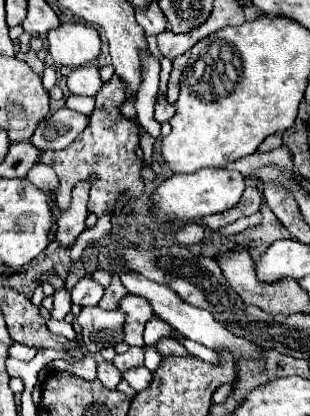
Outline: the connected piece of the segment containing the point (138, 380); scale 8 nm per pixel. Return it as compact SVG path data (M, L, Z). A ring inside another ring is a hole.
M145 366L127 370L127 372L123 374L123 378L125 378L125 380L129 382L129 386L135 388L137 392L141 392L143 388L147 388L147 386L153 382L153 376L151 376L151 372L149 372Z

